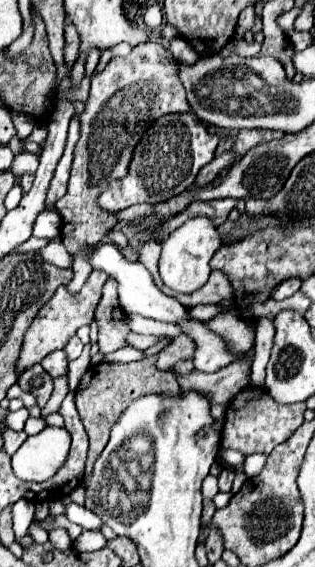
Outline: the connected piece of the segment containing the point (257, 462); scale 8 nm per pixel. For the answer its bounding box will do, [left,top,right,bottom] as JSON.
[245,454,267,478]

